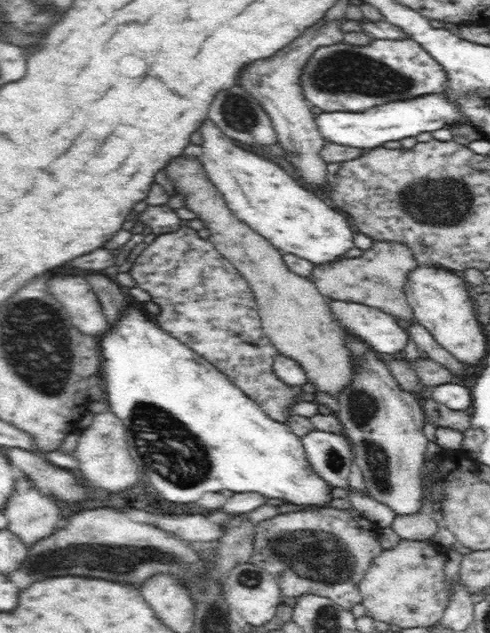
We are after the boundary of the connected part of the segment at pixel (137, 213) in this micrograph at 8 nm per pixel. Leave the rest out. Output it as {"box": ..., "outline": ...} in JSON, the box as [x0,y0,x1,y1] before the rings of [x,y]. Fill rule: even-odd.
{"box":[128,205,181,235],"outline":[[[165,205],[149,206],[145,211],[137,208],[129,215],[128,221],[129,224],[141,221],[147,227],[151,227],[151,231],[157,235],[177,231],[181,223],[181,219],[173,213],[173,209]]]}

